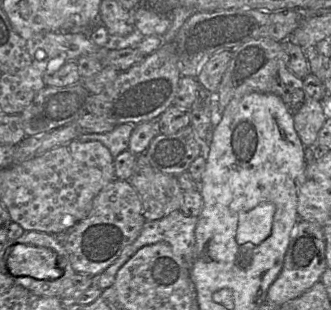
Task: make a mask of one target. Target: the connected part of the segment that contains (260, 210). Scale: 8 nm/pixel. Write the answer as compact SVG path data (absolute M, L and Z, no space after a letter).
M262 203L248 212L240 212L236 233L237 244L257 246L266 240L271 233L275 210L274 204Z

